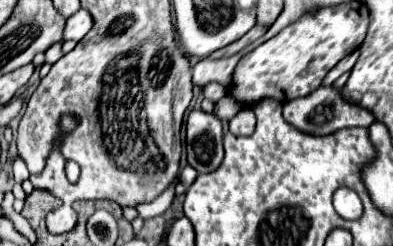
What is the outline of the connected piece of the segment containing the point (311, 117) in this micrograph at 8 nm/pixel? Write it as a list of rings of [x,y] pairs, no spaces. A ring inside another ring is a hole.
[[[354,51],[354,53],[350,53],[344,61],[340,61],[340,63],[326,75],[326,79],[324,79],[324,83],[322,83],[322,85],[326,85],[326,87],[316,89],[312,95],[306,95],[304,99],[294,99],[294,101],[284,103],[282,110],[284,119],[286,119],[290,125],[294,125],[296,129],[300,129],[300,131],[304,131],[304,133],[310,133],[310,135],[330,135],[330,133],[334,133],[334,131],[338,131],[338,129],[344,129],[344,127],[370,127],[370,123],[376,121],[374,115],[372,115],[372,111],[368,111],[368,109],[364,109],[364,107],[360,107],[360,105],[356,105],[356,103],[346,101],[346,99],[342,97],[342,93],[330,85],[330,83],[334,83],[338,77],[342,77],[344,73],[348,73],[348,71],[356,65],[358,57],[360,57],[360,53]]]

